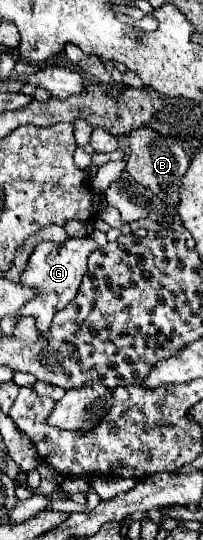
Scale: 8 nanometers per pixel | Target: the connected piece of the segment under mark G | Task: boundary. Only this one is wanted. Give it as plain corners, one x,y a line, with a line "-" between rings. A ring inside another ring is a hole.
91,236
85,238
67,238
65,244
53,244
53,242
41,242
35,246
27,270
21,276
21,284
37,288
39,296
37,300
27,302
21,308
23,316
33,316
37,320
37,328
41,332
45,332
55,316
55,312
63,310
77,294
79,286
81,286
81,278
85,276
87,270
87,258
93,250
97,250
97,242

